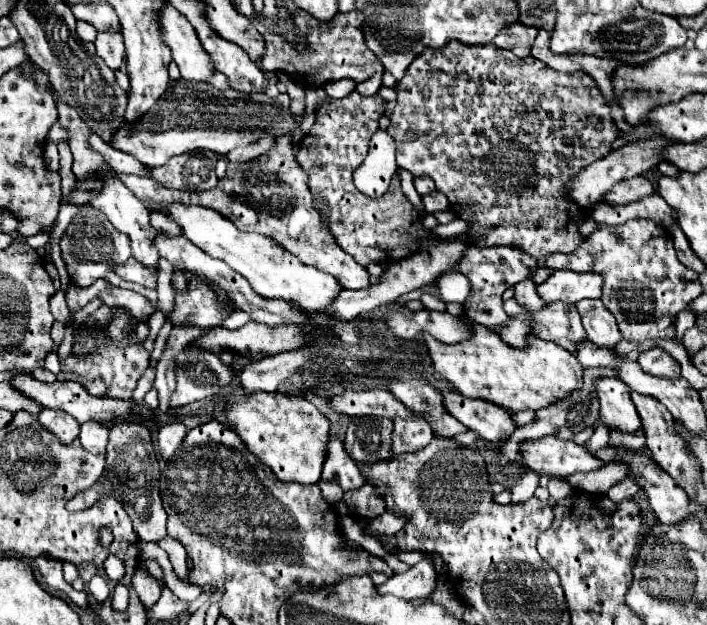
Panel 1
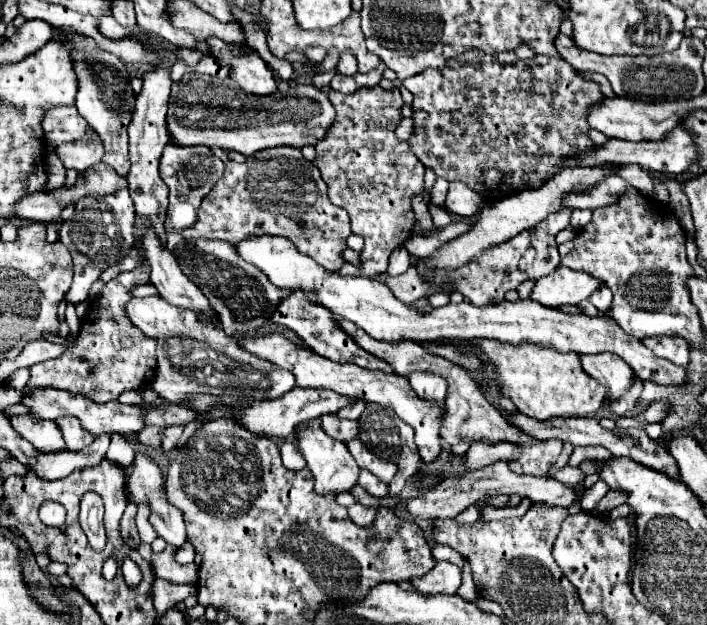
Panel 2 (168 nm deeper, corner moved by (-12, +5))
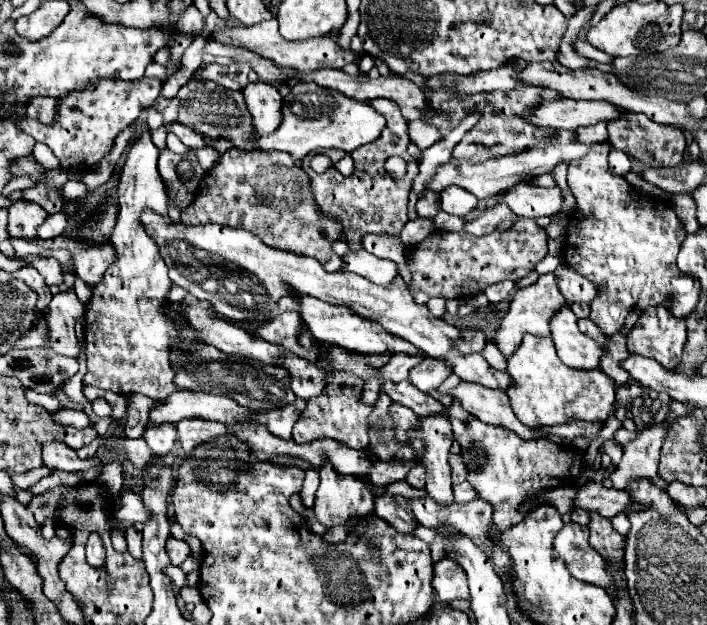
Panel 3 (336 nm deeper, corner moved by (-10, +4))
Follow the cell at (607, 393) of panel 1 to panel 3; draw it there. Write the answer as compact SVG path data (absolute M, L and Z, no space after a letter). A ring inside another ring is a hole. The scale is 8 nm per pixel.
M562 308L552 318L552 340L560 360L576 370L598 370L606 350L576 326L576 316L570 308Z

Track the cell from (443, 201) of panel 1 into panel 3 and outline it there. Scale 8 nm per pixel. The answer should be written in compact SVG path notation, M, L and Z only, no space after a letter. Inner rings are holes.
M458 186L442 190L440 196L442 196L442 210L456 216L468 216L478 204L478 198L472 192L464 192Z

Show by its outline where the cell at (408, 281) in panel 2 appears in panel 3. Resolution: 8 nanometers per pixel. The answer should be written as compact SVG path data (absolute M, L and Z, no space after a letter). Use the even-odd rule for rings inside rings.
M366 250L348 252L344 256L344 268L350 272L356 272L356 274L360 274L360 276L364 276L370 282L376 282L380 286L388 284L398 274L398 268L394 262L376 258L374 254L370 254Z

